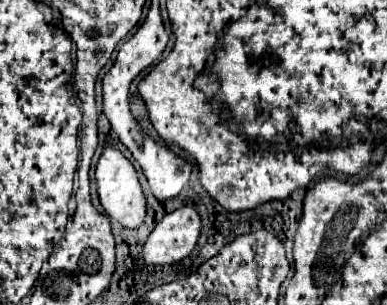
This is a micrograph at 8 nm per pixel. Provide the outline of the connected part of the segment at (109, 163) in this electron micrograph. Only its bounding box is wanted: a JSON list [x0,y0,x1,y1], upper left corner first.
[95,147,147,229]

